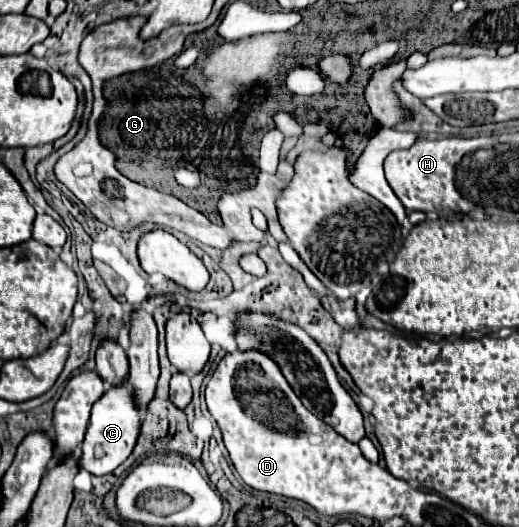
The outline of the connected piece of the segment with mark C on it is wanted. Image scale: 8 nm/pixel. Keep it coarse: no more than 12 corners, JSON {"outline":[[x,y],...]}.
{"outline":[[126,382],[92,406],[80,468],[96,476],[132,454],[142,412]]}

